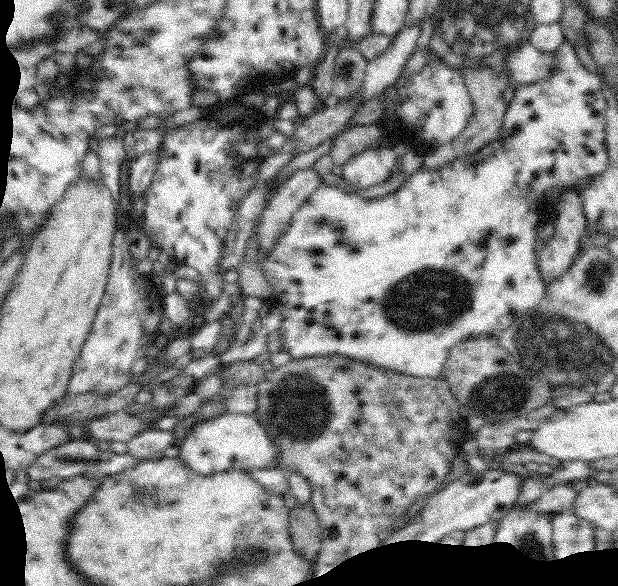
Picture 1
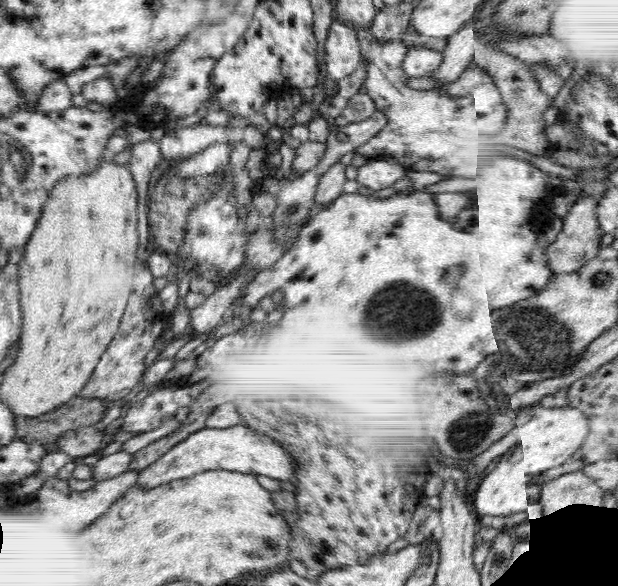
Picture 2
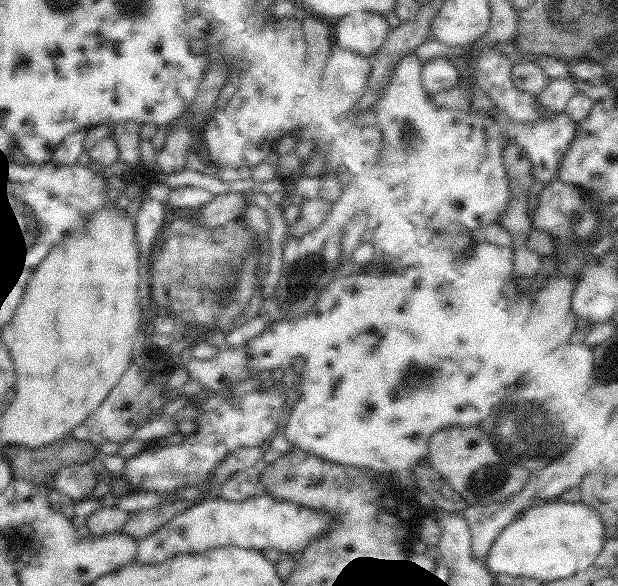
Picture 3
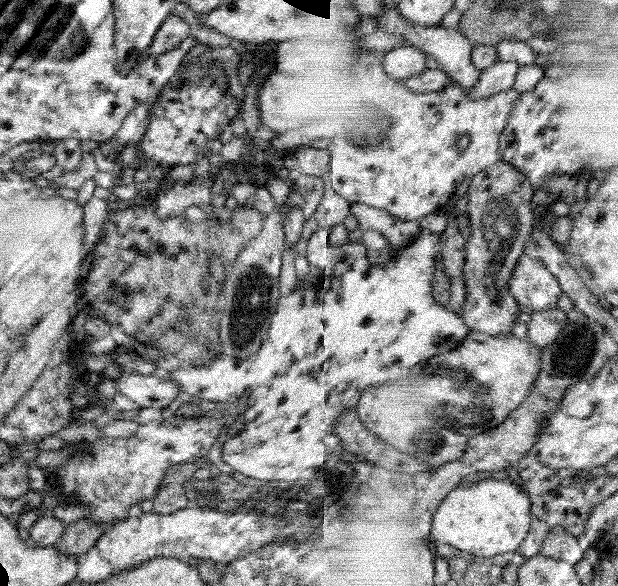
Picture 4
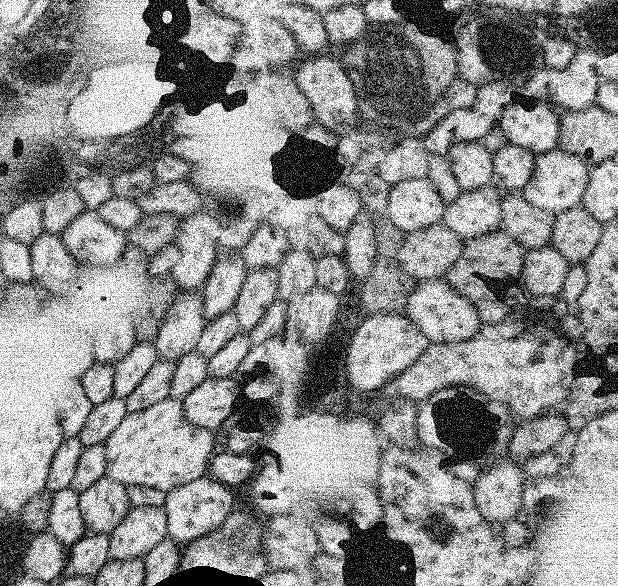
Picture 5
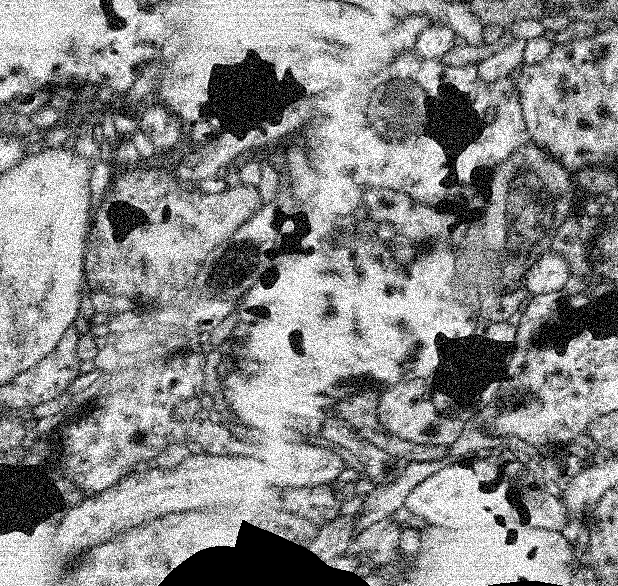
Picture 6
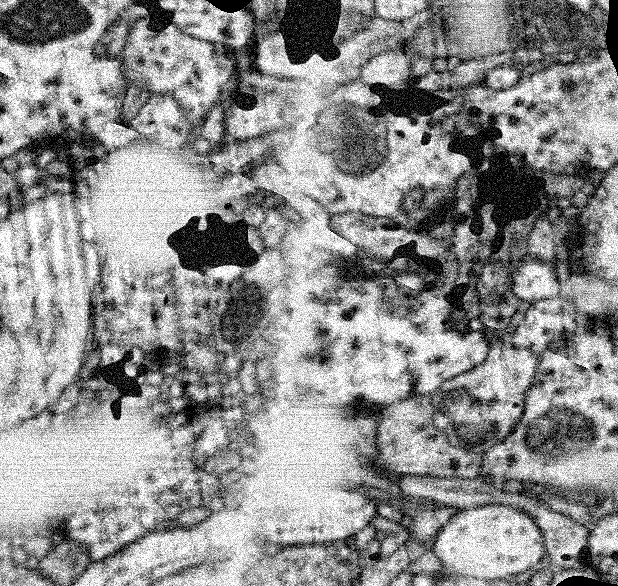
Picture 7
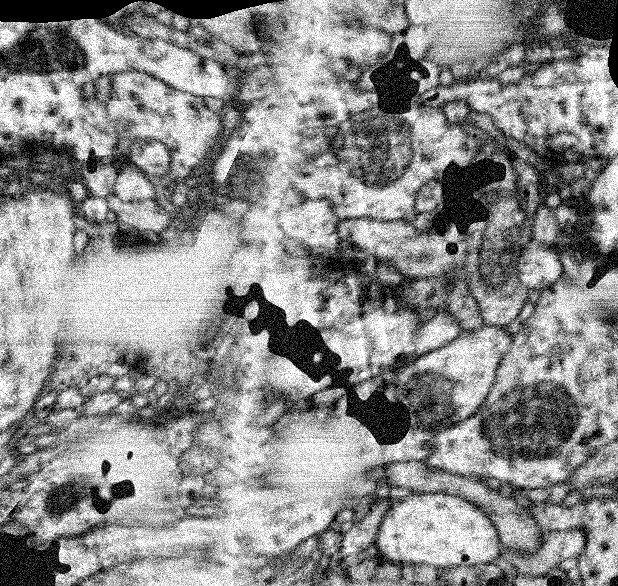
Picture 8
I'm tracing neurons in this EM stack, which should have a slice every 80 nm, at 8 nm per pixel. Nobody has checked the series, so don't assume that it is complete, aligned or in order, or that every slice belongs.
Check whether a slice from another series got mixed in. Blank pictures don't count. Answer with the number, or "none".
5

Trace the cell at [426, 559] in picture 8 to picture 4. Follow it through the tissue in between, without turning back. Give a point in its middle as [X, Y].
[493, 519]

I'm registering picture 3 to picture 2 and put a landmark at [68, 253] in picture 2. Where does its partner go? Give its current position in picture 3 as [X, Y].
[58, 318]

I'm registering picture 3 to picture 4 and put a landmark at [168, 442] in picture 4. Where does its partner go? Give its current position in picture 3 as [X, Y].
[234, 427]

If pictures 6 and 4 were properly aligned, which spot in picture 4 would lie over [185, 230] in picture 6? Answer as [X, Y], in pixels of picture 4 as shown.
[191, 263]

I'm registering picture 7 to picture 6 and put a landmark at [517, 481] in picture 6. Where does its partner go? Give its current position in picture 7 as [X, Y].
[551, 517]

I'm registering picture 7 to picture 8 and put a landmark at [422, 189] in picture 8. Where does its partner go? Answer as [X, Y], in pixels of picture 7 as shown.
[408, 193]

